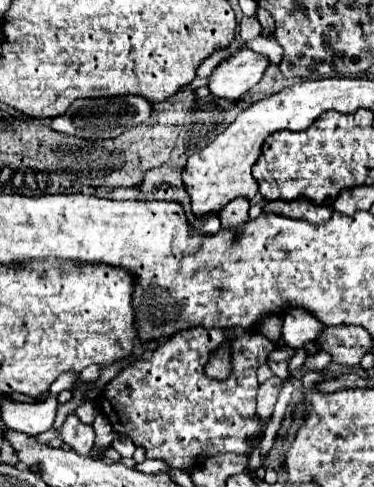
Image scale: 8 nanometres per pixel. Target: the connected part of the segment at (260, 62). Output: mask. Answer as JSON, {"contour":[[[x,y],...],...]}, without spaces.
{"contour":[[[244,48],[233,53],[223,69],[215,67],[209,75],[209,95],[221,99],[239,99],[259,82],[267,65],[269,59],[251,49]]]}

